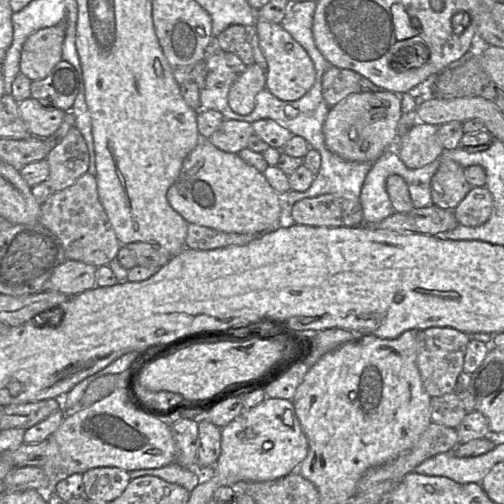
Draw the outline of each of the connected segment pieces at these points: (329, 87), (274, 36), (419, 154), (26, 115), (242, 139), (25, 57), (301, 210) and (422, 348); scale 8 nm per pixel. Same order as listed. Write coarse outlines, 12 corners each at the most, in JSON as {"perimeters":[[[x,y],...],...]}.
{"perimeters":[[[330,66],[322,95],[332,108],[362,91],[361,75]],[[258,19],[266,88],[299,100],[316,78],[307,51],[280,24]],[[417,122],[395,150],[408,168],[419,169],[445,149],[438,127]],[[29,97],[18,111],[31,136],[55,133],[67,113]],[[224,119],[208,140],[224,152],[247,147],[251,123]],[[66,19],[32,33],[20,73],[47,77],[62,60]],[[334,194],[292,206],[295,224],[363,225],[360,199]],[[449,327],[417,336],[430,397],[456,391],[470,338]]]}

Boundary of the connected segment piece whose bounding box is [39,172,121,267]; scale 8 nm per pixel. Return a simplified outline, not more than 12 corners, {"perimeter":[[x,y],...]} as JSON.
{"perimeter":[[86,172],[41,205],[69,260],[95,267],[118,241]]}

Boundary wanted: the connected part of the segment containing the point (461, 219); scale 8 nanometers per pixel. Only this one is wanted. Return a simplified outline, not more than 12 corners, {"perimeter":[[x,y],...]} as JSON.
{"perimeter":[[472,187],[453,212],[459,225],[488,221],[493,197]]}

